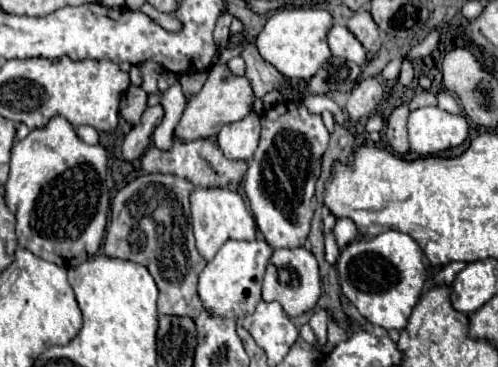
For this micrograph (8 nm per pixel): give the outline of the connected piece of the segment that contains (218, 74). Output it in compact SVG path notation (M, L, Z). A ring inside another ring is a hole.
M214 64L208 70L208 80L206 80L204 88L198 94L188 98L188 106L186 106L174 134L184 142L196 140L196 138L214 138L224 124L246 118L254 110L254 102L256 102L256 96L254 96L250 80L246 76L232 74L228 64Z

